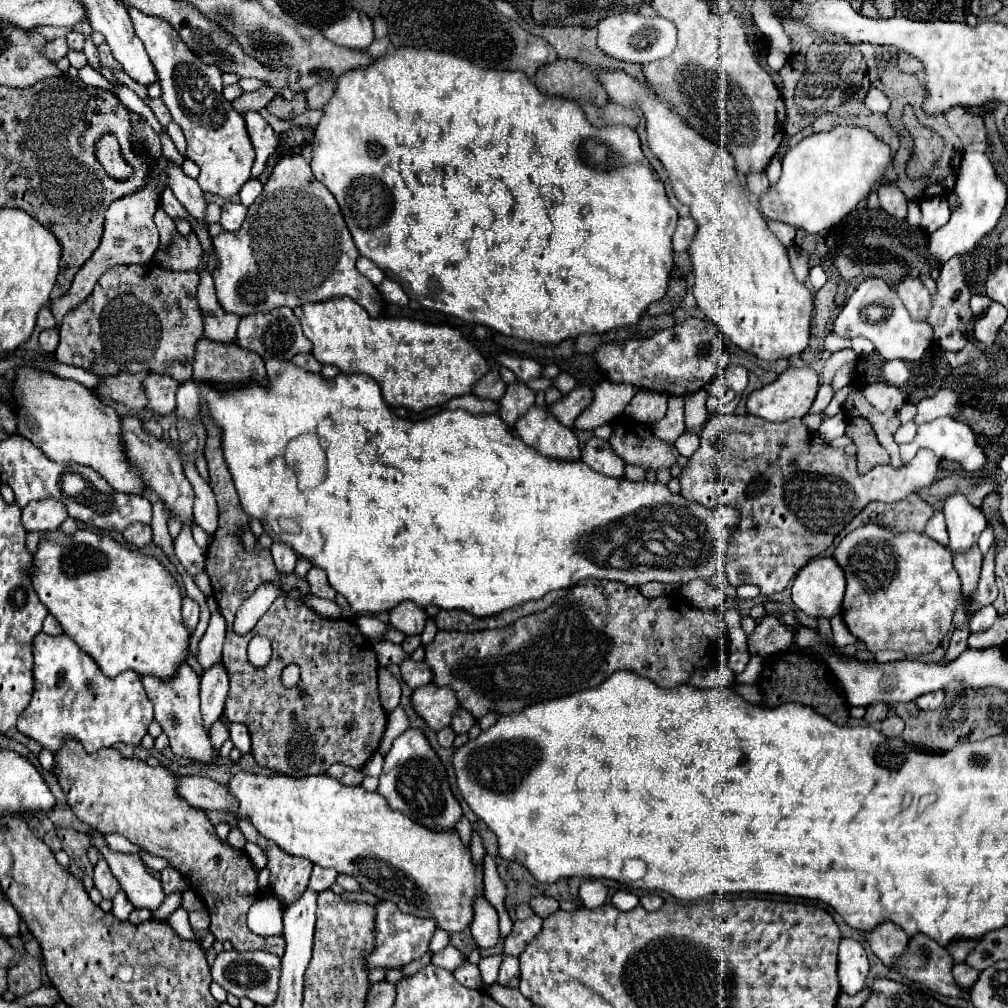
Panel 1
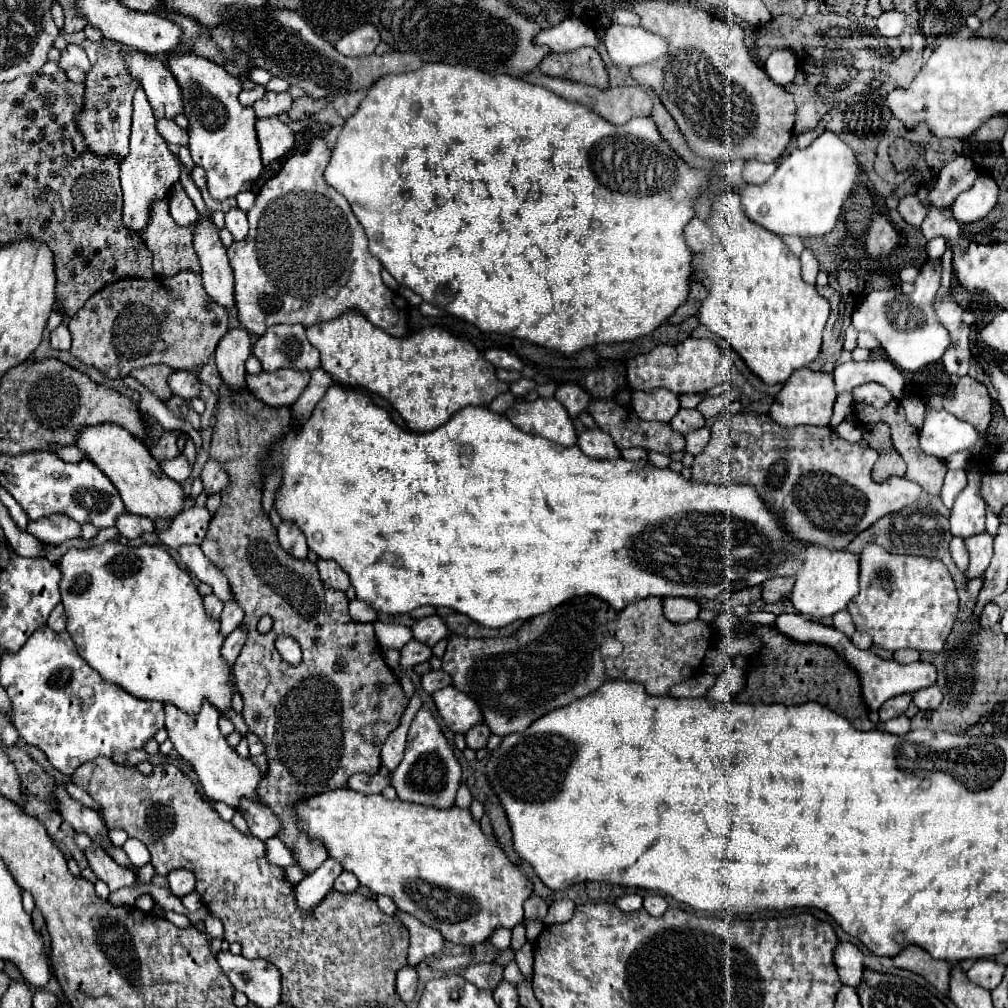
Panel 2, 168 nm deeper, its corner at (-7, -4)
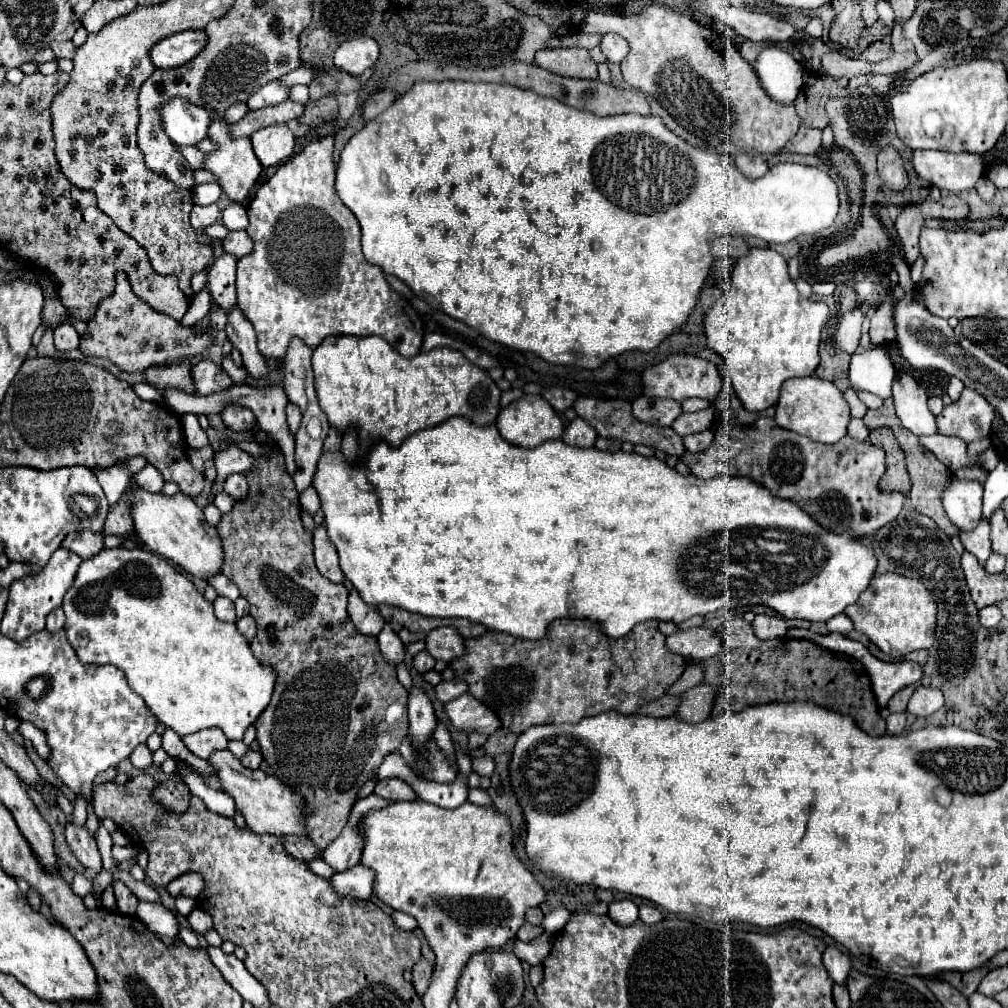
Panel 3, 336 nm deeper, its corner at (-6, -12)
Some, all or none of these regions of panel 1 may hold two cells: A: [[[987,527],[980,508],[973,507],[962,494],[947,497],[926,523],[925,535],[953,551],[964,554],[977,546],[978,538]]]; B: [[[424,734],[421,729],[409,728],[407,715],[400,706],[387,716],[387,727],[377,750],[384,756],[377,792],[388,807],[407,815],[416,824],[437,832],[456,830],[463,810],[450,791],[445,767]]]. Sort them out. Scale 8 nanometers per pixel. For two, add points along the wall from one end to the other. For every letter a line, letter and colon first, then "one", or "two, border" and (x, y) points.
A: two, border (940, 508), (946, 526), (947, 546)
B: two, border (408, 727), (391, 744), (391, 747), (384, 756)

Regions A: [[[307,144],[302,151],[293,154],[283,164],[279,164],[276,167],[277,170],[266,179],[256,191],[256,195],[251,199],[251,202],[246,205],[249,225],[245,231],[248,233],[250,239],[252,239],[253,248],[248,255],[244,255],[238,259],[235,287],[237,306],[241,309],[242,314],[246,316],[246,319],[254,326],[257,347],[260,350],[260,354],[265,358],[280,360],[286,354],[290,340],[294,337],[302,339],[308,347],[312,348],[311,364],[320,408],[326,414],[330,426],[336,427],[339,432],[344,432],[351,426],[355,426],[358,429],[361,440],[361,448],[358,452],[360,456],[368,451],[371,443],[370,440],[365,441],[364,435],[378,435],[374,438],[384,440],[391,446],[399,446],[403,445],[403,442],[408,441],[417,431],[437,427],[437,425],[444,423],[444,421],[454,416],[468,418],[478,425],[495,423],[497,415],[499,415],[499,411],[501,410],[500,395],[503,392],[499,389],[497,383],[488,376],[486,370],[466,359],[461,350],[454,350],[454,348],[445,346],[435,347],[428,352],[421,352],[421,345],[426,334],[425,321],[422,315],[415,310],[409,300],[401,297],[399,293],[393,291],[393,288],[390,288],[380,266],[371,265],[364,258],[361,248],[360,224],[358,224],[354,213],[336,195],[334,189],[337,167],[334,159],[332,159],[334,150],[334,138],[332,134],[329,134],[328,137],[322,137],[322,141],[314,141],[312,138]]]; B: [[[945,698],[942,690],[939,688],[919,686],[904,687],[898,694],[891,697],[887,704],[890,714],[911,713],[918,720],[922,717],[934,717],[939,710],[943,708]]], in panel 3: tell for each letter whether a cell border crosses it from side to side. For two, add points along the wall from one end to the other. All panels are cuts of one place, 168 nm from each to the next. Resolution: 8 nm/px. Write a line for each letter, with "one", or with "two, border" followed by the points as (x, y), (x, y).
A: two, border (313, 350), (329, 334), (376, 334), (381, 336), (403, 356), (411, 357), (420, 352)
B: two, border (916, 686), (907, 702), (907, 712)

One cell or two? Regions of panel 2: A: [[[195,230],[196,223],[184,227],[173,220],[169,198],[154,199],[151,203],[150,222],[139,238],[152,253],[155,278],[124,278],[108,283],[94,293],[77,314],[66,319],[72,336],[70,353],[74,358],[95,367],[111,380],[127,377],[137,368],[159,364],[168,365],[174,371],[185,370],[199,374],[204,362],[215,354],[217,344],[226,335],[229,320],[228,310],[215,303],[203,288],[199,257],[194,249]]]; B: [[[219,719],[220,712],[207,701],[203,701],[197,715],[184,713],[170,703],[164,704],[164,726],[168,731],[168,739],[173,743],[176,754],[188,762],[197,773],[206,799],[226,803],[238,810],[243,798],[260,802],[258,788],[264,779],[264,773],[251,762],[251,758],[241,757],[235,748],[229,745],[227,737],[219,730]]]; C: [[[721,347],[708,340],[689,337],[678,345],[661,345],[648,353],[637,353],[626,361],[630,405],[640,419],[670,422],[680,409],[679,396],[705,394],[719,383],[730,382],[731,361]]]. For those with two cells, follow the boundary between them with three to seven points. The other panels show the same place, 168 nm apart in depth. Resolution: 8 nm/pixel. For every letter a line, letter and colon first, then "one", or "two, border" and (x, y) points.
A: two, border (198, 271), (181, 269), (173, 275), (156, 276)
B: one
C: two, border (631, 391), (633, 389), (650, 391), (657, 388), (667, 388), (678, 396)

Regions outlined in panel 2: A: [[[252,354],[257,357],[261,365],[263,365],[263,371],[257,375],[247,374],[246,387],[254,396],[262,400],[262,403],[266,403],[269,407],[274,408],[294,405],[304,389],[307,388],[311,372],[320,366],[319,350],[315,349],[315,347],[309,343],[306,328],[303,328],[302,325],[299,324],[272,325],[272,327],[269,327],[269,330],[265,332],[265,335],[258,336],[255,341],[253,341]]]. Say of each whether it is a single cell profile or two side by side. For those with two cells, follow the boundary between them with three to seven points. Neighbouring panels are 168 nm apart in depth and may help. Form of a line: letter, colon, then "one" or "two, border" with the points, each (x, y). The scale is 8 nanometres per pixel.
A: two, border (263, 371), (291, 368), (307, 370), (310, 373)

